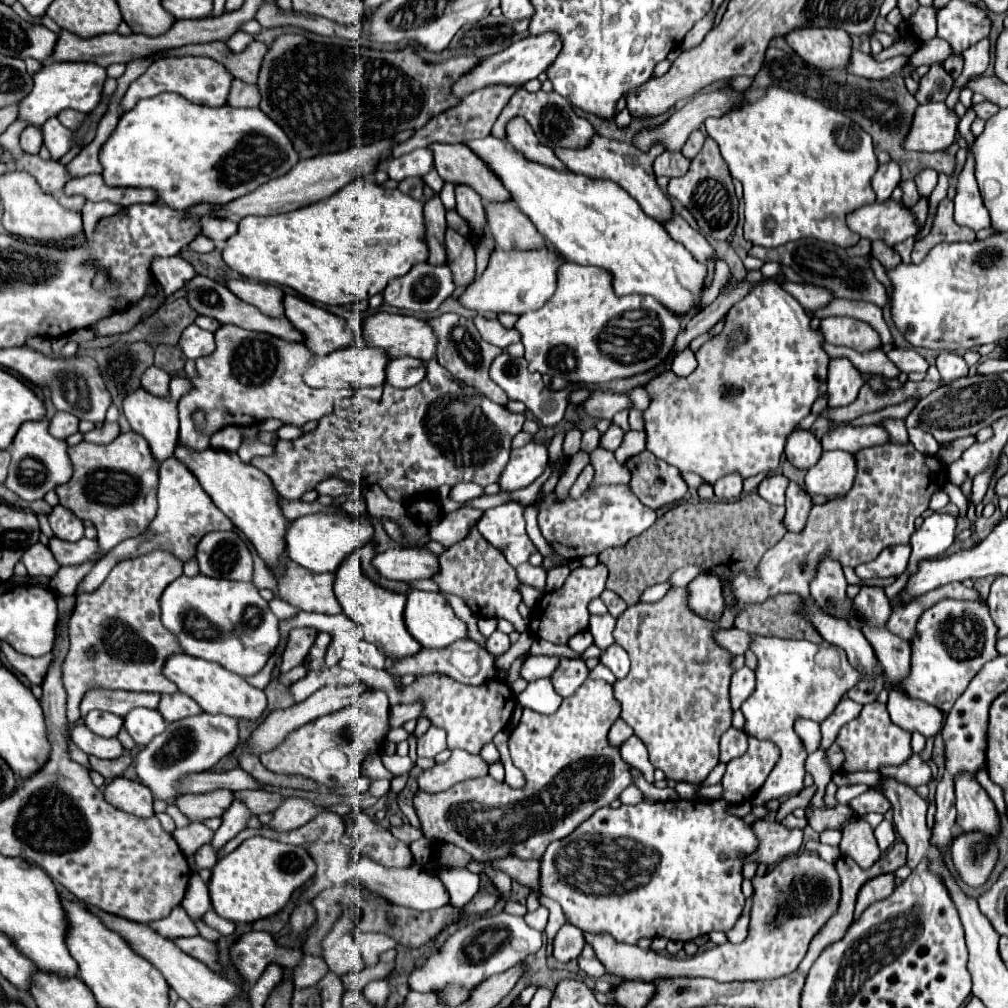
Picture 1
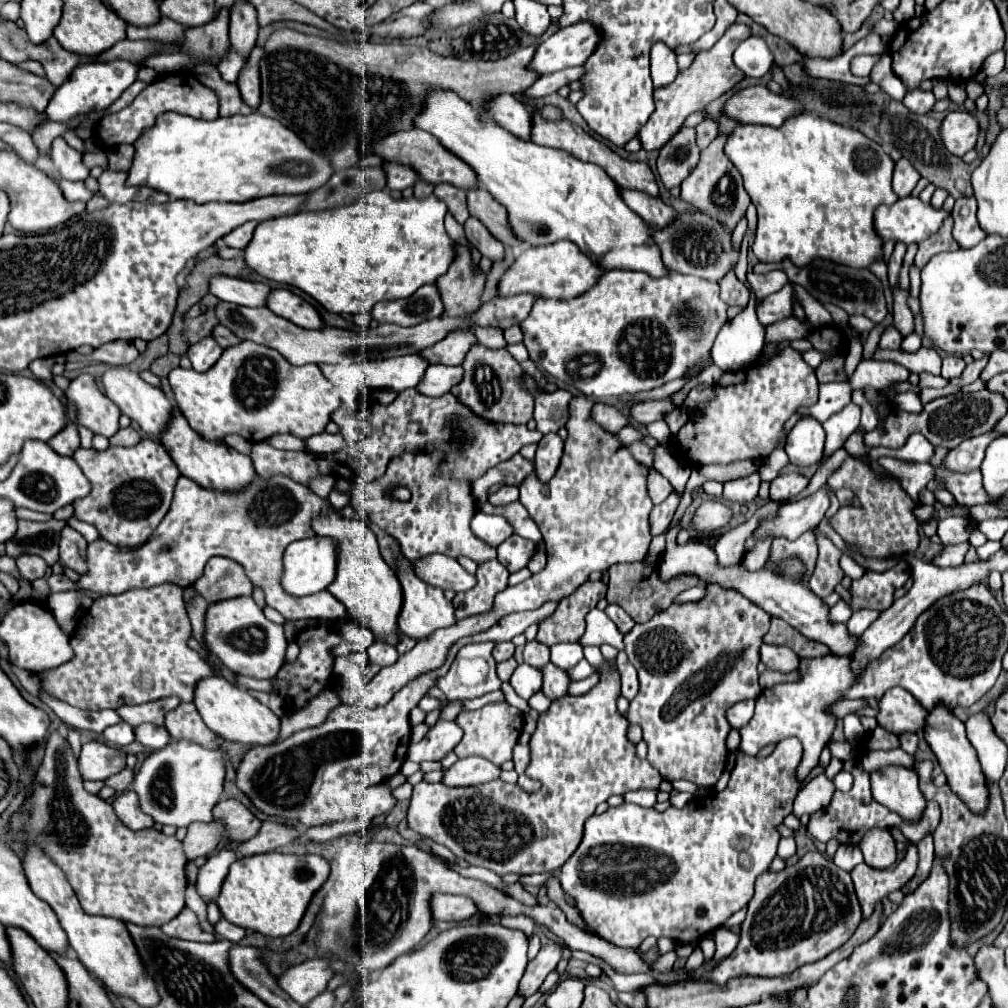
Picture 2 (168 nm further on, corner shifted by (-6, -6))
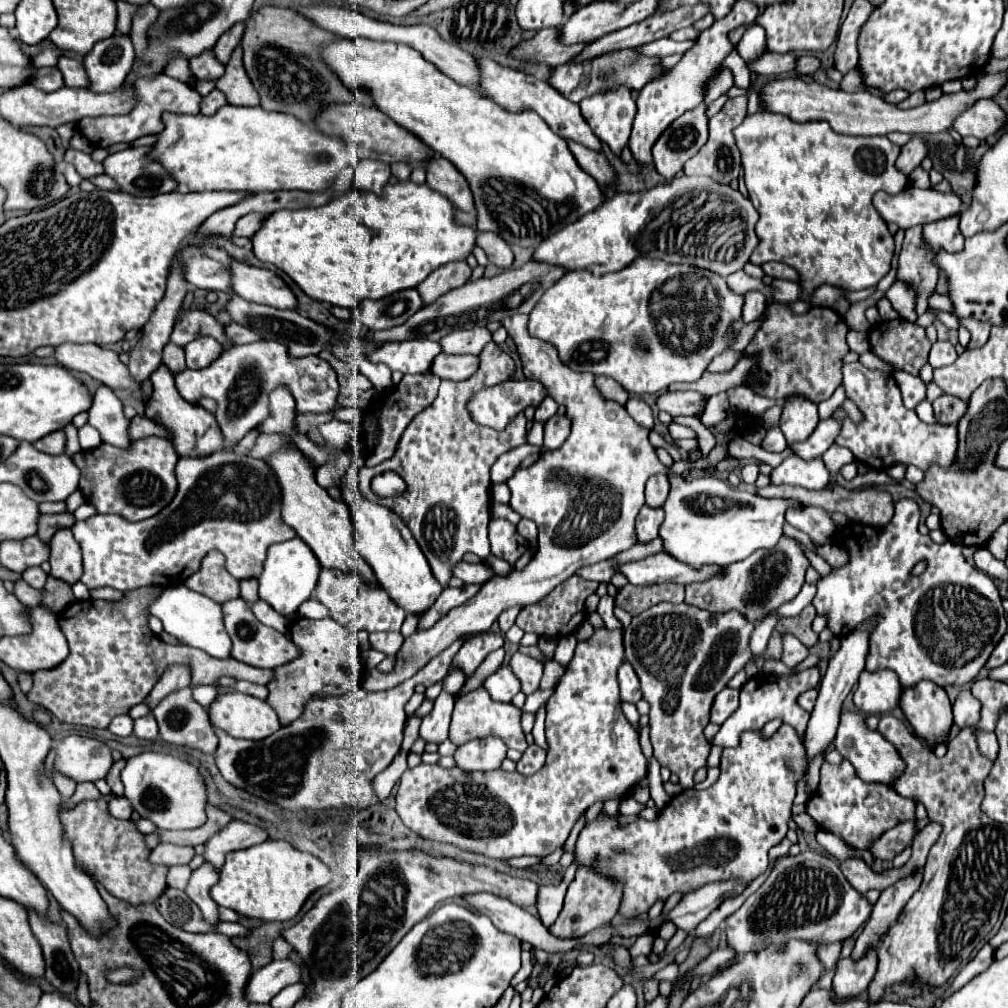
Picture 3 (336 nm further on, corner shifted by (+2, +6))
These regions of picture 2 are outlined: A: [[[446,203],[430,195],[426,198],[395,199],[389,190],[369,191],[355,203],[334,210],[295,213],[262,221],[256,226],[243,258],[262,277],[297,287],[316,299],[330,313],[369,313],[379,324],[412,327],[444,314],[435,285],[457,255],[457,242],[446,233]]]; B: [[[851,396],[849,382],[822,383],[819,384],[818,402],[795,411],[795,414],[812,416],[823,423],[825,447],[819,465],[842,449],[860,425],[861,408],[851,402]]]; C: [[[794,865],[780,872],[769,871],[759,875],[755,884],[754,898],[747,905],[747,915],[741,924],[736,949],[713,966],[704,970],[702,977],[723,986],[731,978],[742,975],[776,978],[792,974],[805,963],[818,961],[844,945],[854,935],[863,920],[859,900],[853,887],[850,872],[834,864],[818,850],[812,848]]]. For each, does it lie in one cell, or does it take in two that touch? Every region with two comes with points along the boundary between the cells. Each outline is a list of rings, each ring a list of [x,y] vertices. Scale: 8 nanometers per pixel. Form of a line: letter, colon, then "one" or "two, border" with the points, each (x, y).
A: two, border (434, 284), (424, 284), (405, 298), (378, 301), (371, 308), (370, 313)
B: two, border (850, 403), (832, 414), (823, 423)
C: one

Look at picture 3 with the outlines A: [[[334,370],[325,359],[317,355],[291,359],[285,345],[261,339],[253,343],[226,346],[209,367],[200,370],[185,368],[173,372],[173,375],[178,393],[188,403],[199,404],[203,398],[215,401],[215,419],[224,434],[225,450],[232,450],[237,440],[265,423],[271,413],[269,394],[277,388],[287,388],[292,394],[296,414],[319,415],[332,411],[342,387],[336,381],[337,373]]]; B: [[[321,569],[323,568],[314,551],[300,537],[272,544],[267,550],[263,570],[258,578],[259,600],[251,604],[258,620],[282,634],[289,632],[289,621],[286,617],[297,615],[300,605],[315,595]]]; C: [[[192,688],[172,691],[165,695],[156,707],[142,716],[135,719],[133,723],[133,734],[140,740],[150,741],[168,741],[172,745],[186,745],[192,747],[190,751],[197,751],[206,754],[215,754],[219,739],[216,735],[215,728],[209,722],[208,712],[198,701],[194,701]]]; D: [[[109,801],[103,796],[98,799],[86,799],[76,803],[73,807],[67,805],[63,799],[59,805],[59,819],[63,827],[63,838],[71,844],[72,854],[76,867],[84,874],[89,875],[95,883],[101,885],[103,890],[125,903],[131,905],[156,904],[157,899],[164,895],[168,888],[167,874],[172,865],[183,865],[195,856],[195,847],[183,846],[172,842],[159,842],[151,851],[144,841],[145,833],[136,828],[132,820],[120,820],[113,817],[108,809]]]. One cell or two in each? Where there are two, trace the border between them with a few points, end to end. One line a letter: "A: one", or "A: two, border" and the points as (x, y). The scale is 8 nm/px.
A: one
B: two, border (259, 599), (265, 600), (285, 618)
C: two, border (151, 712), (158, 727), (159, 738)
D: two, border (151, 851), (149, 859), (152, 862), (163, 863), (168, 867)

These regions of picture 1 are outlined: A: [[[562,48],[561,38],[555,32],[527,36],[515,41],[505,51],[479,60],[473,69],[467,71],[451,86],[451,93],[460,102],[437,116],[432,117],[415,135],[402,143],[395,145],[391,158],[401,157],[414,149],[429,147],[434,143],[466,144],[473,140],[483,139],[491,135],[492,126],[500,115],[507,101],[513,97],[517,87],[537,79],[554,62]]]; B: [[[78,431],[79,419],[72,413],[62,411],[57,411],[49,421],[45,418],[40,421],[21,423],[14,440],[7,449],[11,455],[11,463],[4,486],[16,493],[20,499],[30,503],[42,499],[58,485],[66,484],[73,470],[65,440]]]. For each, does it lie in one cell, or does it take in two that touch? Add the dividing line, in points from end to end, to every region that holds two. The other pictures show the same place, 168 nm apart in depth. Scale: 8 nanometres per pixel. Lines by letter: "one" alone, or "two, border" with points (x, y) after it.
A: two, border (517, 86), (488, 84), (470, 92), (460, 101)
B: two, border (49, 421), (48, 431), (53, 436), (64, 440)

